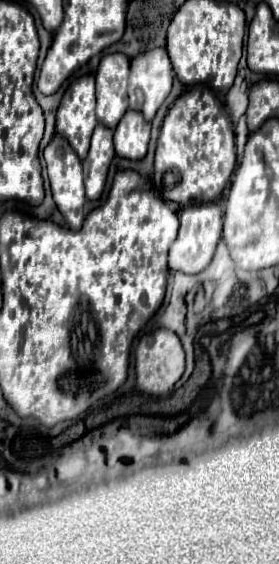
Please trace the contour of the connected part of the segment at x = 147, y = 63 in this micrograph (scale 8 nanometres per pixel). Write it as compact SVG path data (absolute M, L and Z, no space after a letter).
M154 48L132 58L130 64L130 108L140 110L150 122L170 94L174 80L166 48Z

